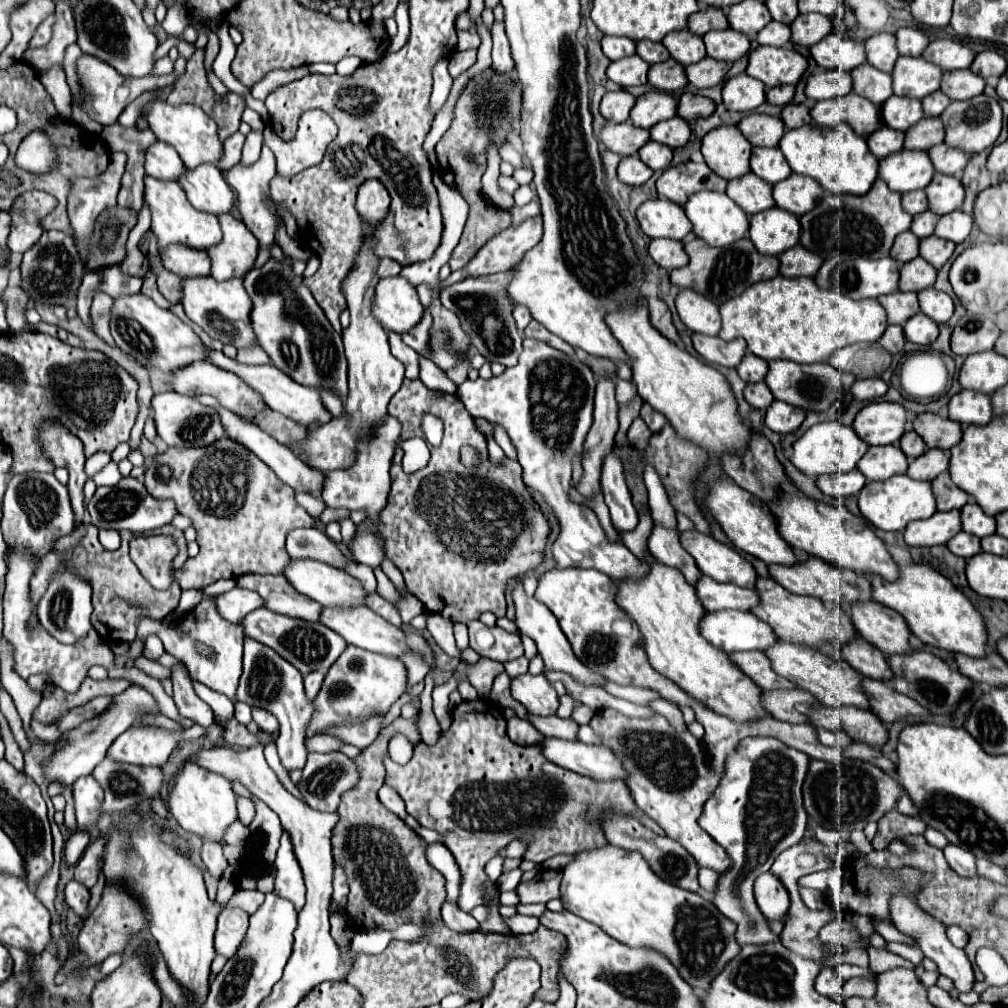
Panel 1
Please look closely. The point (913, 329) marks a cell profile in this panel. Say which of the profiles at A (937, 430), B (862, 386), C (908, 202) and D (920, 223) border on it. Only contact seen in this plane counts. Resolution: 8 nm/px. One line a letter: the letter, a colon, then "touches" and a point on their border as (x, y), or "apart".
A: apart
B: apart
C: apart
D: apart

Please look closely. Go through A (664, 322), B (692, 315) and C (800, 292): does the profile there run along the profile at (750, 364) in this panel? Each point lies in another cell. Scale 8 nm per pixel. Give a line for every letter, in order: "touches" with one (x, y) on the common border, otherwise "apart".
A: apart
B: apart
C: touches (758, 355)

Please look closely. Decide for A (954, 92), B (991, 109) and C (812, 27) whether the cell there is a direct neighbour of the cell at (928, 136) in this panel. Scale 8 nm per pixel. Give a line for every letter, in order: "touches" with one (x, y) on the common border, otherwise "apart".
A: apart
B: touches (944, 127)
C: apart

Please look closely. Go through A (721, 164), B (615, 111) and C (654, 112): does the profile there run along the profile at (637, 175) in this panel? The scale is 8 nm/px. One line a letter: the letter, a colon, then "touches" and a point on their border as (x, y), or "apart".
A: apart
B: apart
C: apart

